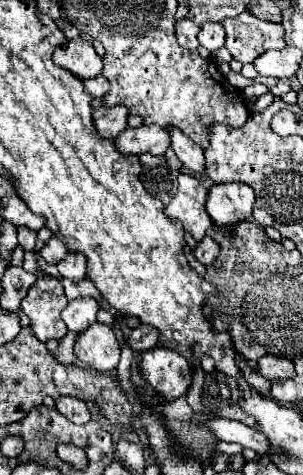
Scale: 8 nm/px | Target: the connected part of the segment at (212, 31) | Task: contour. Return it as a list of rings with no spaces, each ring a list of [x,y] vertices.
[[[205,23],[199,33],[199,43],[211,53],[225,47],[225,29],[221,23]]]

